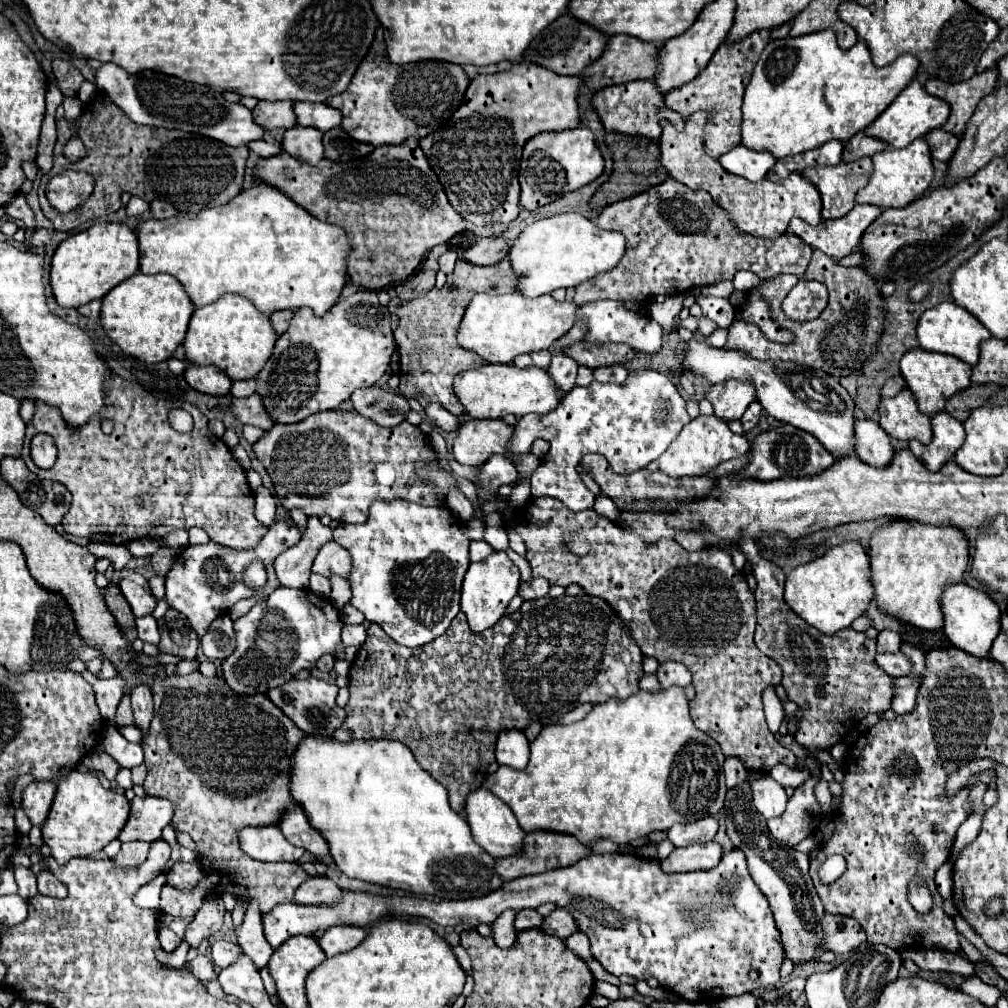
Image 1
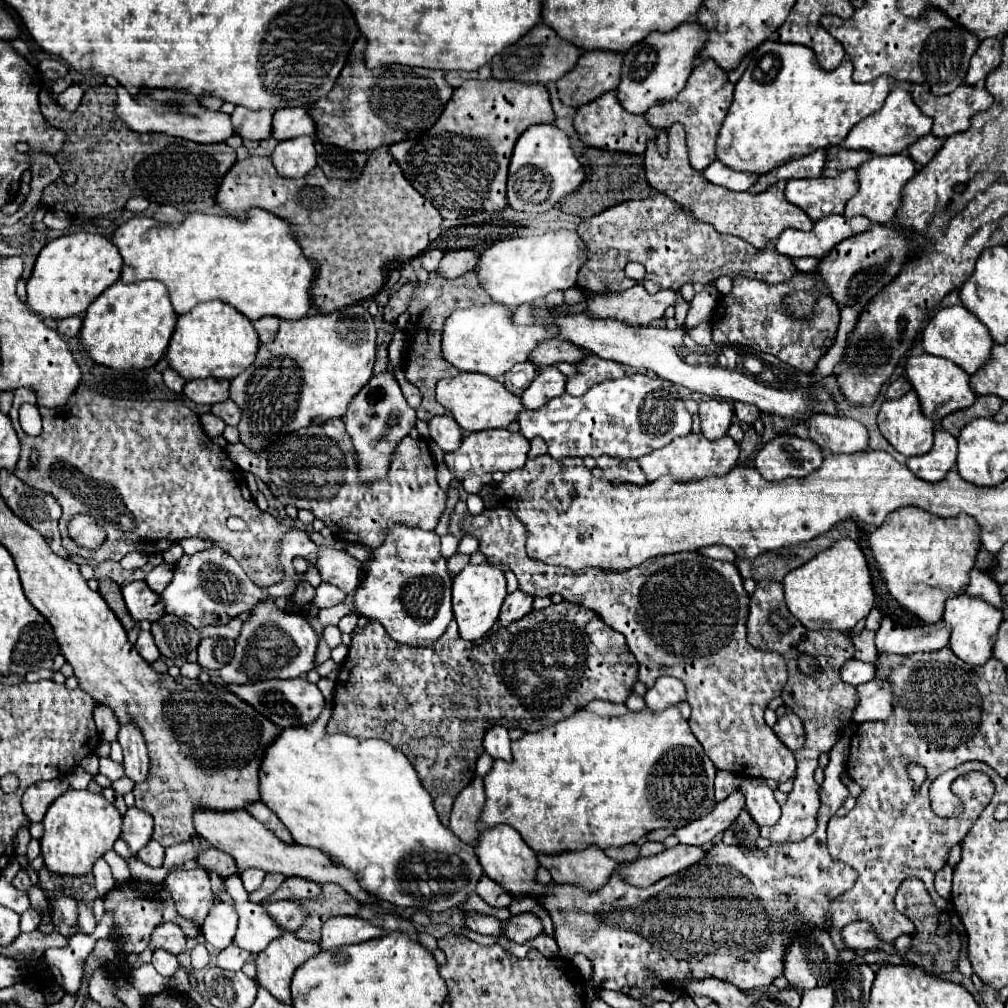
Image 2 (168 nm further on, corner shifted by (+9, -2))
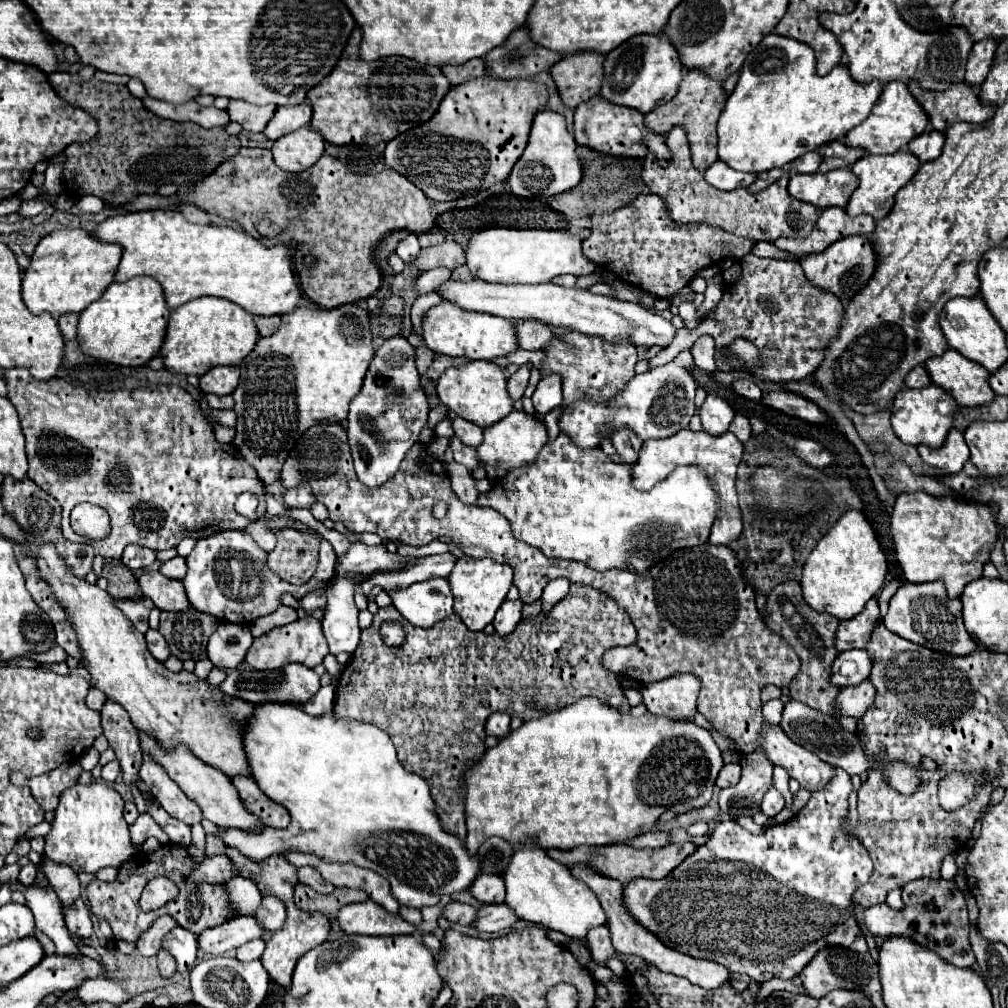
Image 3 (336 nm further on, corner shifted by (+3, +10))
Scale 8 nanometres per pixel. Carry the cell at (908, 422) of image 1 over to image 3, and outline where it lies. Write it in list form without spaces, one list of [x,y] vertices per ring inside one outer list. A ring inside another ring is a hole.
[[[930,384],[928,388],[922,390],[904,388],[892,404],[892,428],[904,444],[912,446],[926,444],[930,448],[940,448],[946,442],[956,412],[958,412],[956,400],[936,384]]]

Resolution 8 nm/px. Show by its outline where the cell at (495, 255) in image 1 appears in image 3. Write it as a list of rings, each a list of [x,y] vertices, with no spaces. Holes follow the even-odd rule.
[[[446,240],[440,246],[430,246],[430,248],[422,248],[420,254],[416,256],[416,260],[412,262],[414,270],[418,272],[426,272],[438,266],[446,266],[446,268],[458,268],[462,266],[466,260],[464,256],[464,246],[460,246],[458,242]]]

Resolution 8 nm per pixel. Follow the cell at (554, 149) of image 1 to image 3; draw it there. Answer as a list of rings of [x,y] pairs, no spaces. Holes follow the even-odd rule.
[[[540,110],[536,112],[532,122],[530,142],[524,154],[520,156],[520,160],[514,164],[506,182],[510,184],[512,192],[522,198],[534,198],[534,196],[550,198],[554,194],[572,190],[582,178],[582,166],[574,150],[576,150],[576,142],[566,128],[564,116],[550,110]]]

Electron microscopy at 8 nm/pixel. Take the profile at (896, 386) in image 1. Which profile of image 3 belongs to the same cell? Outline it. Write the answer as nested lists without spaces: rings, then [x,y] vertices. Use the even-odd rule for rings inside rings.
[[[916,366],[906,378],[908,388],[924,388],[924,386],[930,386],[930,384],[932,384],[932,380],[930,380],[930,374],[926,372],[924,366]]]

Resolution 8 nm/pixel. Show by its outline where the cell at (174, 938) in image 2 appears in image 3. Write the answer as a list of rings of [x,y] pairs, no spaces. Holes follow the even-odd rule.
[[[162,916],[158,918],[136,942],[136,948],[142,956],[156,956],[158,950],[160,950],[160,942],[162,938],[166,936],[166,932],[170,932],[172,928],[176,926],[174,918],[168,918],[168,916]]]

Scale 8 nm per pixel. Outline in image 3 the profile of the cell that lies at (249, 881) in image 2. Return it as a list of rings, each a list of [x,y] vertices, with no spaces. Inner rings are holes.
[[[270,702],[254,708],[242,732],[242,744],[246,748],[250,776],[270,800],[280,802],[290,812],[292,820],[284,830],[260,834],[246,834],[232,828],[222,834],[212,822],[204,820],[206,834],[220,836],[226,846],[238,848],[256,862],[278,852],[302,852],[318,856],[324,862],[346,862],[370,868],[390,882],[392,894],[400,904],[414,908],[434,906],[442,894],[468,890],[478,876],[478,858],[466,852],[460,838],[442,830],[426,782],[402,768],[396,758],[396,748],[384,730],[358,720],[340,720],[334,714],[308,716],[296,706]]]

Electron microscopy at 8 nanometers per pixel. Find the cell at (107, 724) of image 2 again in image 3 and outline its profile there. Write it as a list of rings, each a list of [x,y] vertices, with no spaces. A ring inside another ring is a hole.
[[[90,688],[88,696],[86,696],[86,706],[92,708],[92,710],[100,710],[106,702],[106,696],[98,690],[98,688]]]

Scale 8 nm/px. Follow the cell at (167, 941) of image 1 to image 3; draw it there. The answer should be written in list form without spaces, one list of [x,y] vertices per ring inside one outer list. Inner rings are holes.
[[[164,950],[158,952],[158,972],[162,978],[172,978],[176,974],[176,962]]]

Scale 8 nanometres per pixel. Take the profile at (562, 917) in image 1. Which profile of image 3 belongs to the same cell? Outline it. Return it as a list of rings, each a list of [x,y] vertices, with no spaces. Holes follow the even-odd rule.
[[[486,904],[478,908],[472,926],[478,928],[480,932],[496,934],[504,928],[512,928],[516,922],[518,922],[518,916],[506,904]]]

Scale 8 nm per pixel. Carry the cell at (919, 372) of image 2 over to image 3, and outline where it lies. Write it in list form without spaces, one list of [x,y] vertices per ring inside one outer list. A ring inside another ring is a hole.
[[[946,350],[944,356],[930,358],[926,370],[932,382],[950,392],[960,406],[984,406],[996,396],[988,384],[990,372],[956,350]]]

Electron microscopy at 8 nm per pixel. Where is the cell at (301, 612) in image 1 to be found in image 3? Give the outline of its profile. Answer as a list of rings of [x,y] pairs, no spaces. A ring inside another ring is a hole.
[[[302,618],[302,620],[296,620],[288,626],[274,628],[272,632],[264,634],[262,638],[256,638],[252,648],[246,654],[244,662],[256,670],[276,670],[276,668],[282,668],[290,662],[298,662],[308,668],[314,668],[314,666],[322,664],[326,654],[328,654],[328,644],[322,634],[322,624],[314,618]]]

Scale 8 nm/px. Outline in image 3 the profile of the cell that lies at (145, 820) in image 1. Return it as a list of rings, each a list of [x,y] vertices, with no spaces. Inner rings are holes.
[[[144,812],[144,814],[140,814],[140,818],[130,826],[130,834],[132,834],[132,844],[136,846],[136,848],[140,848],[148,838],[156,838],[160,844],[164,842],[168,842],[168,838],[166,838],[166,832],[150,818],[150,814],[148,812]]]

